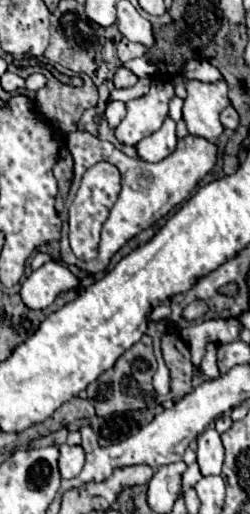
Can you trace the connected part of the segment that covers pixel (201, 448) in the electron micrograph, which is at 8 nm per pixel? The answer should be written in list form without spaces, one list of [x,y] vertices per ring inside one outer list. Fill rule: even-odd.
[[[215,428],[205,430],[197,438],[197,464],[199,464],[199,470],[203,476],[221,474],[223,454],[225,454],[225,450],[223,450],[219,432]]]

